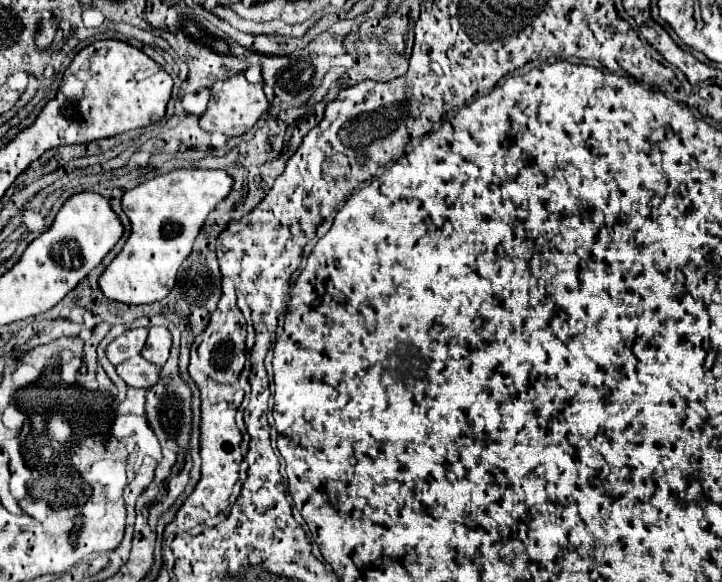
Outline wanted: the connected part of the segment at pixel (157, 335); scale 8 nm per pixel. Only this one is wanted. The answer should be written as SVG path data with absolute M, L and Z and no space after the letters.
M152 327L148 333L148 341L142 349L142 357L146 361L152 361L154 365L164 365L170 353L170 345L172 345L172 335L166 327Z

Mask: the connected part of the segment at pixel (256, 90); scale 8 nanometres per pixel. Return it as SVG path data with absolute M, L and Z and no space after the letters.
M234 75L212 89L212 99L208 103L206 113L200 117L200 127L210 133L220 131L228 137L238 137L238 135L244 135L246 131L250 131L256 125L256 121L262 117L262 113L268 111L268 107L270 107L270 103L264 93L264 83L252 85L244 79L244 75Z

